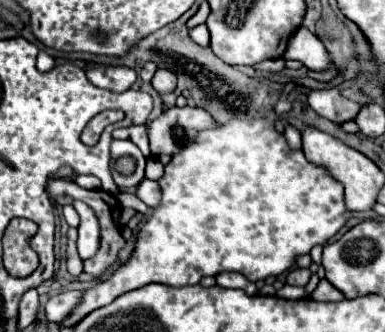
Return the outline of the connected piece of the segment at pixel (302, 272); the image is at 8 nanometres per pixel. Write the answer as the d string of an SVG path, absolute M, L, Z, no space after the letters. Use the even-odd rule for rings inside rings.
M293 268L289 274L287 274L287 284L295 284L295 286L305 286L309 282L309 268Z

